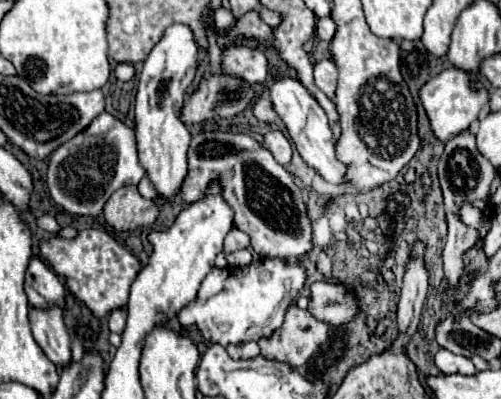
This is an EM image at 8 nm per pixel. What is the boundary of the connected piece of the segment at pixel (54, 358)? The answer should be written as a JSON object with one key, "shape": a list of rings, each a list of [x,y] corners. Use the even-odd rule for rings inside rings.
{"shape":[[[52,307],[48,311],[30,309],[30,327],[44,355],[56,367],[62,367],[62,369],[68,367],[72,351],[70,351],[70,333],[64,325],[62,311],[58,307]]]}

